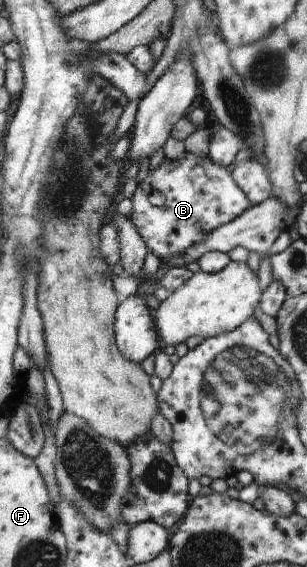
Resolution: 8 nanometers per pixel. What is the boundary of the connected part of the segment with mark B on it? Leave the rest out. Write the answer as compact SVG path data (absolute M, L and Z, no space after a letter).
M185 152L180 158L174 160L165 157L156 168L150 168L148 176L137 184L130 200L133 210L129 217L136 225L145 245L159 257L161 262L167 263L174 256L183 255L191 247L203 242L205 236L232 222L251 206L248 196L224 165L213 163L208 156L198 157L191 152Z

